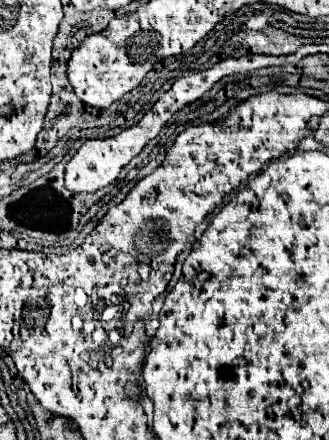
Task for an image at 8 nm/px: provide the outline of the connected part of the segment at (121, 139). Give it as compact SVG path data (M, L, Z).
M138 122L126 130L122 130L120 134L106 138L106 140L88 140L74 156L72 160L66 164L66 186L68 190L74 192L96 192L104 186L108 186L112 180L116 180L116 176L120 174L120 170L134 158L140 154L140 150L160 134L160 130L166 126L166 122Z

